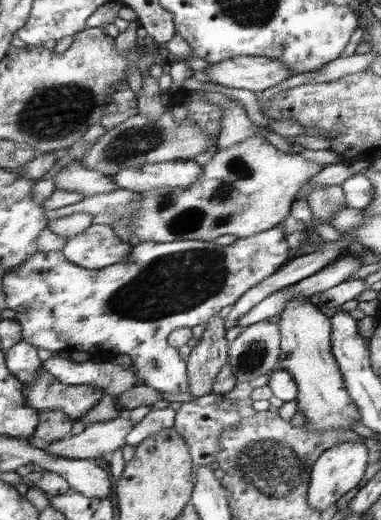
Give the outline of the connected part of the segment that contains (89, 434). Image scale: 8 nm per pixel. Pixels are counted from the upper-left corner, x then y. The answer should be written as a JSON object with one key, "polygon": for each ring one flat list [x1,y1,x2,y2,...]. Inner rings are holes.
{"polygon":[[116,417,110,421,100,421,85,427,79,434,68,434,58,441,53,441,45,449,50,455,66,459,88,459,96,461,106,453,123,447,126,436,134,428,132,421]]}

